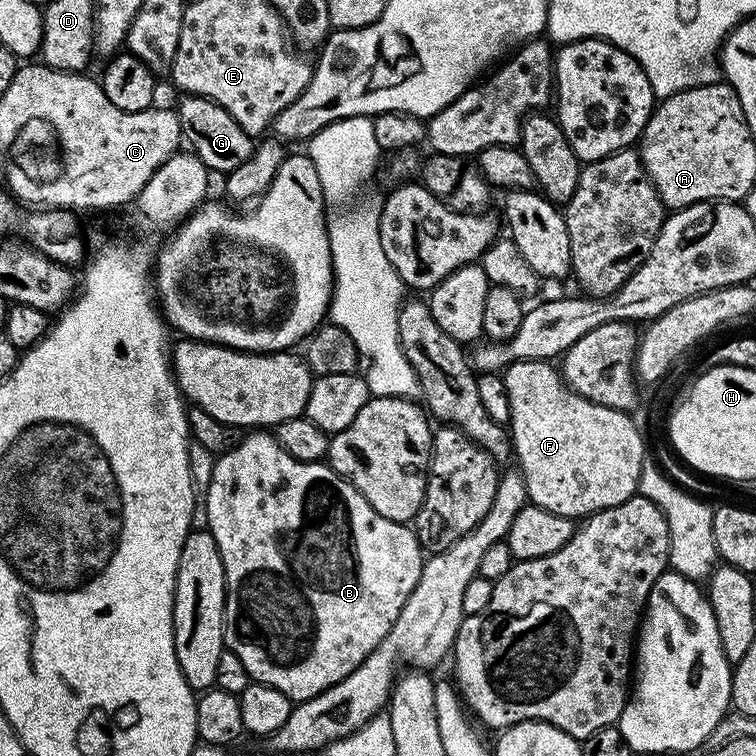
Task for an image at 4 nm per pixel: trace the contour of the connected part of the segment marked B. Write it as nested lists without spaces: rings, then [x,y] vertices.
[[[252,430],[245,436],[248,436],[245,440],[244,437],[237,439],[229,452],[216,456],[214,474],[210,474],[206,494],[207,531],[212,533],[214,542],[218,542],[224,567],[224,643],[227,651],[242,658],[242,666],[246,666],[255,683],[274,686],[274,690],[282,690],[282,694],[294,702],[309,700],[322,694],[322,690],[342,682],[342,678],[349,676],[375,650],[378,642],[386,638],[422,574],[426,556],[416,540],[415,531],[408,524],[396,524],[390,518],[382,518],[382,514],[375,512],[370,502],[358,494],[356,487],[343,480],[327,463],[294,458],[282,450],[275,435],[268,430]]]

